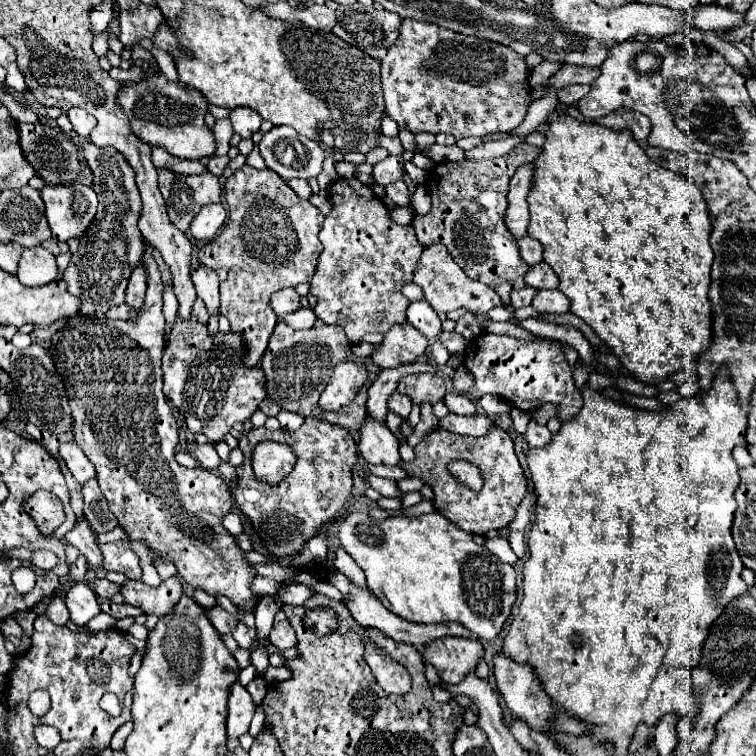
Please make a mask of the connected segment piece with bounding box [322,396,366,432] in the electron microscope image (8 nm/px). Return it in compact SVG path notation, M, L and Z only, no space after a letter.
M356 396L356 400L350 406L340 408L338 412L322 414L322 418L328 420L330 424L338 424L350 432L356 432L360 428L360 424L364 422L364 416L366 416L366 398L360 398L360 396Z

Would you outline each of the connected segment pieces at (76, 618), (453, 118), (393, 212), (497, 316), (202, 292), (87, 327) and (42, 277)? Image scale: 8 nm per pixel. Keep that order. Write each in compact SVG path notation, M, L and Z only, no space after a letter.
M76 582L74 586L68 588L68 592L64 596L64 604L70 612L70 620L76 626L86 626L90 622L90 618L100 614L100 604L98 604L96 594L84 582Z
M404 18L398 40L382 60L382 94L386 100L386 112L398 122L398 126L408 128L412 134L444 132L460 140L518 128L532 102L528 72L524 56L516 54L508 46L480 40L476 36L462 36L430 22Z
M394 206L390 208L390 218L396 220L396 224L410 224L414 218L414 212L408 206Z
M498 306L498 308L492 308L488 312L488 316L496 322L514 322L516 316L514 316L514 308L512 306Z
M200 264L196 270L192 270L192 282L196 286L196 294L206 302L208 312L218 314L218 306L220 306L218 274L212 268Z
M146 244L146 252L142 256L142 262L146 266L146 272L148 272L148 290L146 290L146 298L144 298L144 306L140 308L138 316L134 320L110 320L110 318L96 318L96 316L74 316L74 318L68 318L66 324L52 336L52 346L50 346L50 352L54 354L54 362L58 366L58 372L66 384L66 392L68 392L68 398L70 398L70 408L72 408L72 418L74 418L74 436L76 436L76 444L80 446L80 450L86 454L86 458L90 458L90 462L94 464L96 472L98 472L98 484L100 484L100 490L102 494L106 496L108 500L108 506L110 510L116 514L118 522L122 524L122 528L126 530L128 534L128 540L124 542L114 542L114 544L100 544L100 550L102 550L102 568L104 570L114 570L114 572L122 572L126 578L132 578L132 580L138 580L142 576L142 570L140 570L140 564L138 564L138 556L132 552L130 548L130 542L132 540L144 540L154 556L156 554L168 554L176 568L178 568L178 574L184 582L188 582L190 586L194 588L200 588L212 596L216 594L224 594L228 596L236 606L240 606L242 610L246 612L254 612L254 606L258 602L258 598L250 592L250 582L254 580L256 572L248 566L248 562L244 560L244 552L236 546L236 542L232 540L232 536L224 536L224 526L222 526L222 516L232 512L232 492L228 488L228 484L216 474L216 472L210 472L206 468L182 468L180 464L176 464L174 460L175 447L179 442L178 437L178 425L174 420L174 414L172 414L172 408L168 406L168 400L162 392L162 354L164 354L164 316L162 316L162 290L164 290L164 284L160 280L160 272L158 272L158 266L152 258L152 246Z
M42 246L26 248L22 252L20 268L16 276L24 286L30 286L30 288L38 288L58 280L58 266L56 266L54 254L50 254Z

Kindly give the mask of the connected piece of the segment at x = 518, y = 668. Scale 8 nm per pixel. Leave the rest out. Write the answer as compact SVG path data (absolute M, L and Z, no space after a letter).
M496 654L494 656L494 678L496 678L496 686L498 686L500 694L504 696L506 706L514 712L514 716L524 718L530 724L530 728L542 730L546 736L550 736L550 732L546 732L546 730L550 728L548 720L550 720L552 704L550 704L548 694L540 686L540 680L534 676L532 668L528 668L524 664L518 664L518 662L502 656L502 654Z

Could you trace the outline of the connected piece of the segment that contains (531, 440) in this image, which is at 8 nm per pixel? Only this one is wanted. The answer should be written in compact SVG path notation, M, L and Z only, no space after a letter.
M532 420L532 422L528 424L528 430L526 430L524 438L526 438L526 442L528 442L530 448L542 448L542 446L546 446L546 444L550 442L552 434L548 432L546 426L540 426L540 424L536 424L536 422Z

